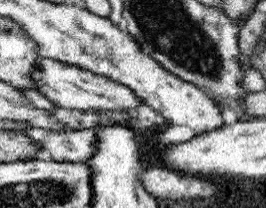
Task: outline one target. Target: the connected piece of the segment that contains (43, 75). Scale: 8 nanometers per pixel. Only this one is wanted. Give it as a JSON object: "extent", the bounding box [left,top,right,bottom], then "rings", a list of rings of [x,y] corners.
{"extent":[32,57,143,110],"rings":[[[37,57],[32,68],[32,79],[36,90],[52,101],[54,106],[77,110],[127,110],[143,104],[142,99],[122,83],[114,79],[80,69],[75,65],[67,65],[50,58]]]}

